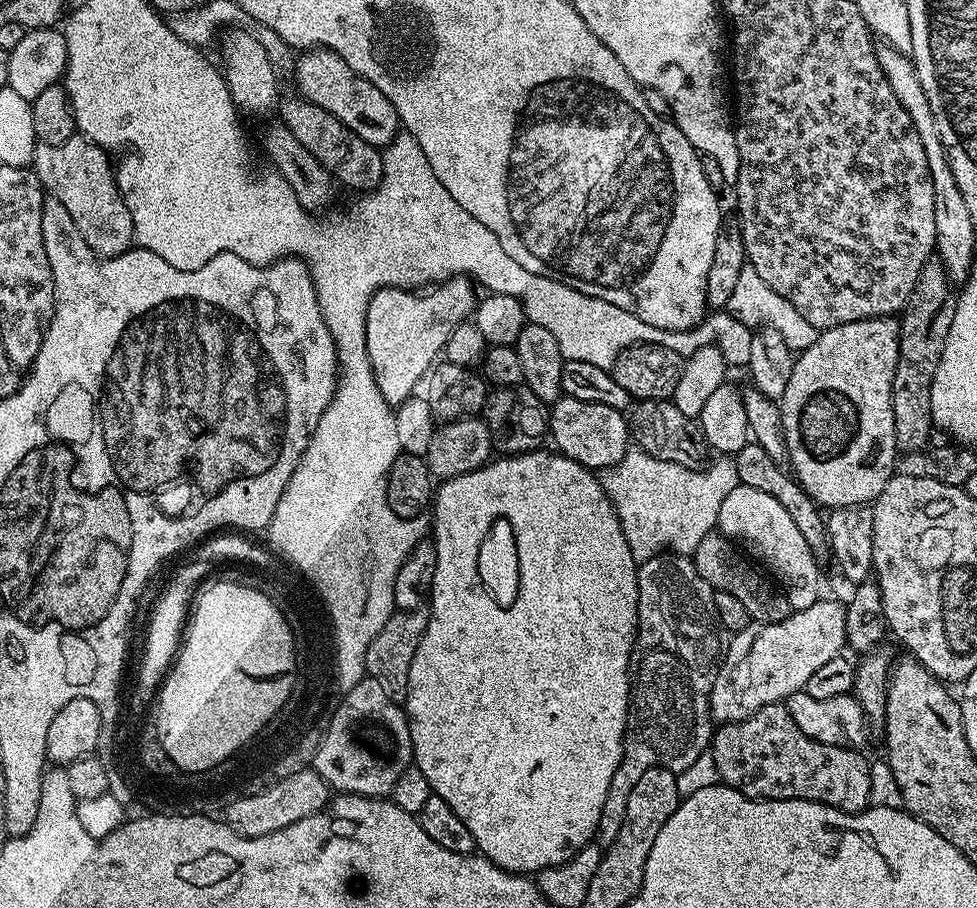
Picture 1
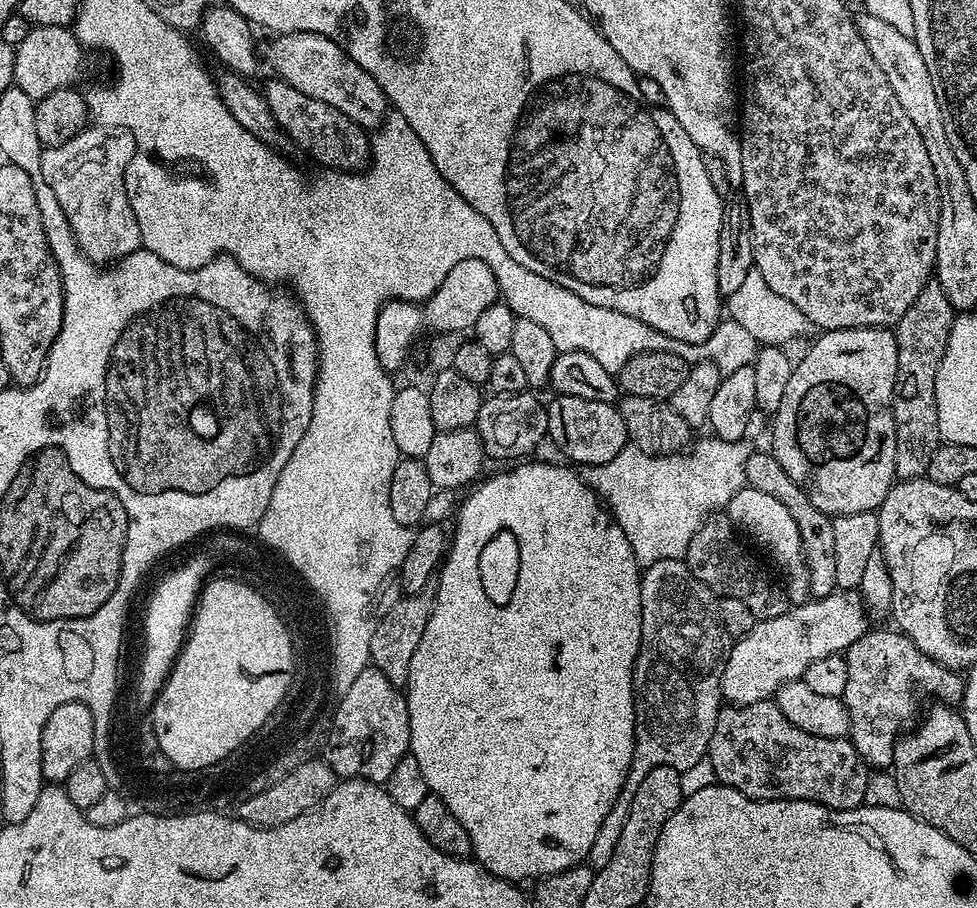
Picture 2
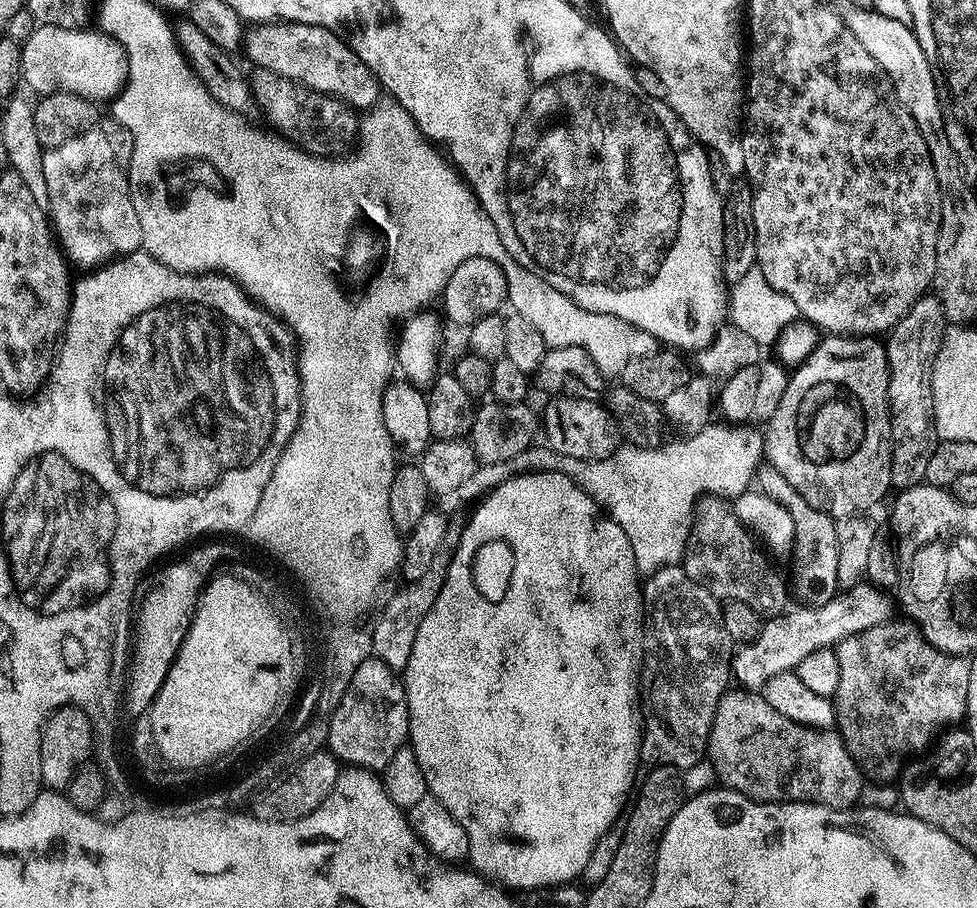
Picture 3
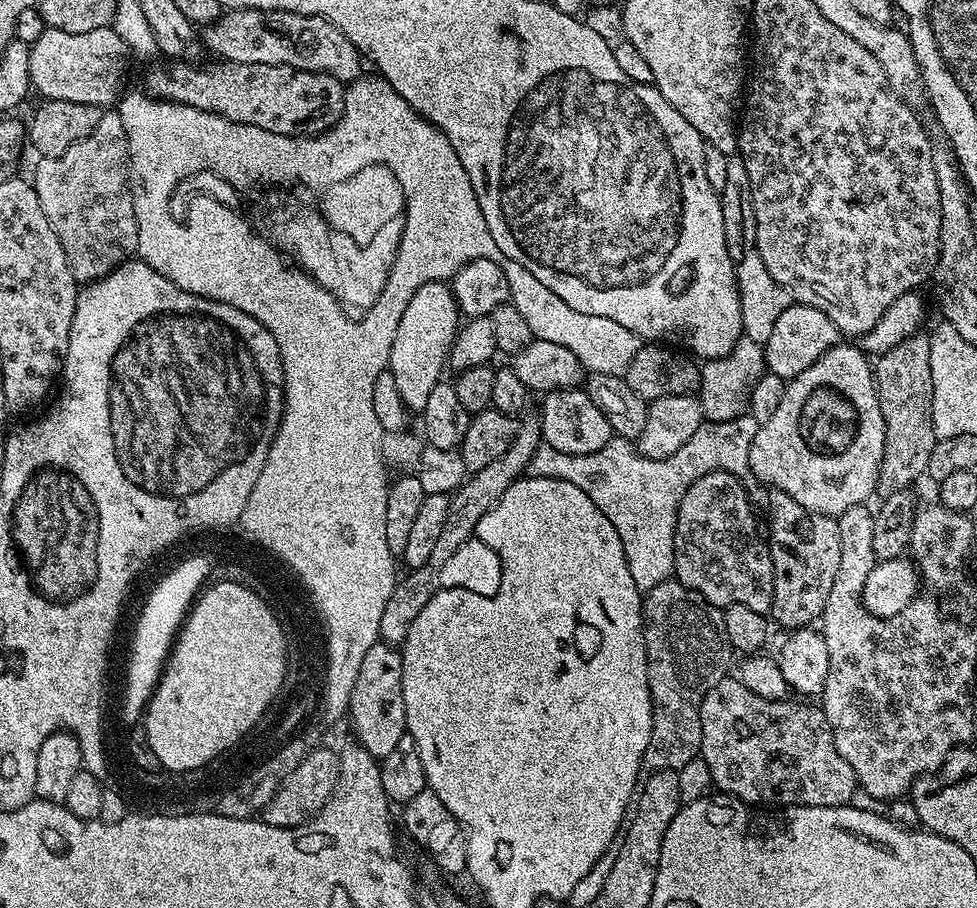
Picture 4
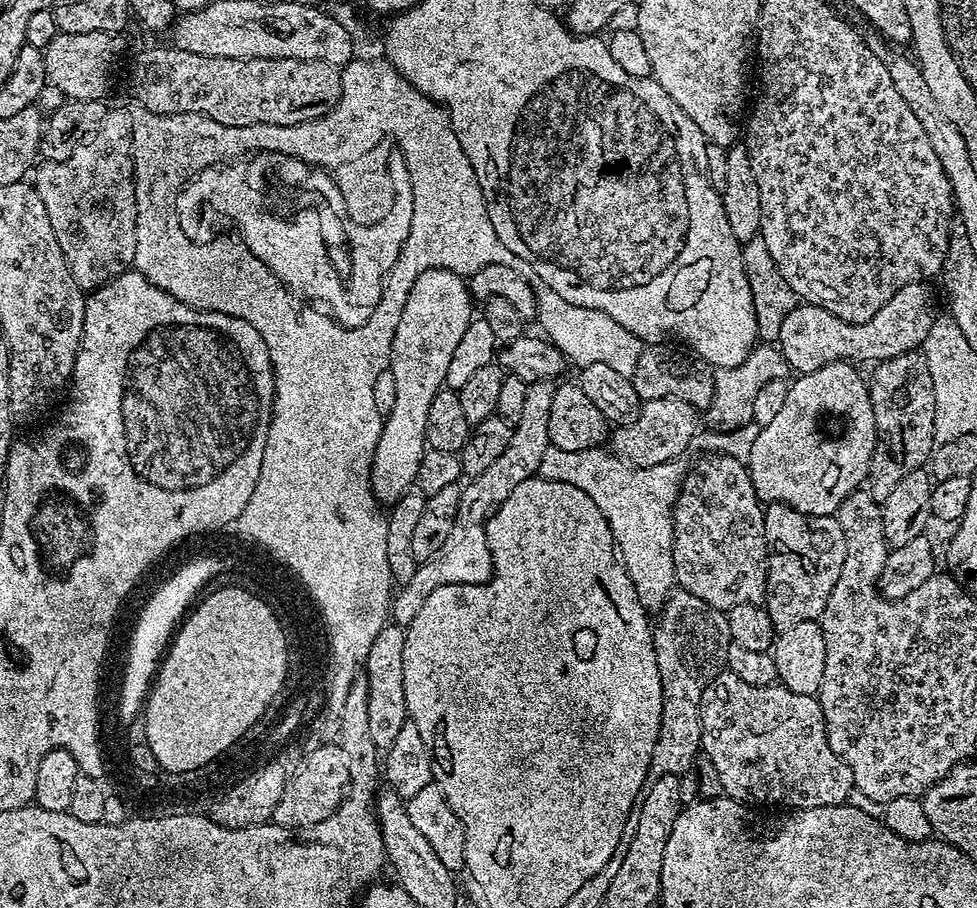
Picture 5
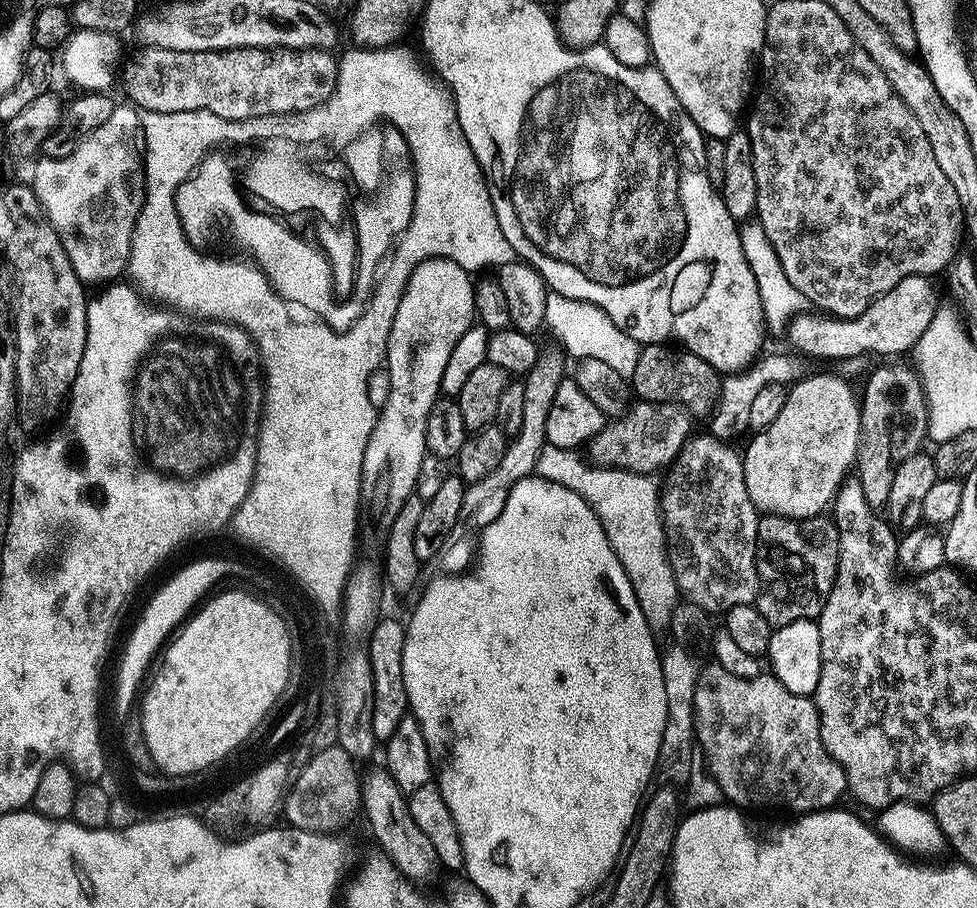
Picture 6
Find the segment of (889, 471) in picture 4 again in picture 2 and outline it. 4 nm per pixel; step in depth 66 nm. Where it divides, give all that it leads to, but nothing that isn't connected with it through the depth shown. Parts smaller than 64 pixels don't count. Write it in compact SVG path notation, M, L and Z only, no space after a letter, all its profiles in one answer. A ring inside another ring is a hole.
M929 282L922 294L914 298L914 306L910 306L894 326L898 358L892 417L896 423L894 470L897 481L927 477L930 458L934 458L934 450L942 442L938 430L936 371L946 350L953 319L954 313L946 302L946 294L942 294L939 284Z

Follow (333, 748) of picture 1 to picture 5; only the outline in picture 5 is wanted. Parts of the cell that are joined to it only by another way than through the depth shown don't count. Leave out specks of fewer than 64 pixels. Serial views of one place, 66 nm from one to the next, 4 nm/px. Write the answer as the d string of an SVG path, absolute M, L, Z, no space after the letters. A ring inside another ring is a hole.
M391 622L378 630L378 638L370 645L370 654L362 665L363 675L368 677L368 719L370 722L370 738L374 738L377 749L387 750L390 742L394 742L398 730L402 730L408 721L406 706L406 686L402 682L402 650L404 649L405 629Z

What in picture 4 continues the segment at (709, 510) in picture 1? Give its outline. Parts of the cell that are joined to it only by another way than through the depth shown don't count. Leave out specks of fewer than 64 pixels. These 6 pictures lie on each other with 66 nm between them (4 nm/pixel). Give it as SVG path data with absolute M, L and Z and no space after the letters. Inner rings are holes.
M739 418L724 421L721 424L703 423L698 430L670 458L646 458L636 451L629 441L619 438L612 443L602 446L594 454L562 454L562 450L554 450L550 445L541 443L540 448L534 452L534 458L528 463L528 476L534 478L554 478L562 482L570 482L578 486L606 518L610 518L610 526L618 530L618 538L622 538L622 550L626 554L626 566L630 570L630 578L634 578L634 586L641 594L646 594L654 586L673 579L676 563L676 519L678 506L686 494L688 487L707 472L729 472L735 476L743 477L748 472L750 462L750 446L754 442L754 434L758 434L761 421L751 418Z

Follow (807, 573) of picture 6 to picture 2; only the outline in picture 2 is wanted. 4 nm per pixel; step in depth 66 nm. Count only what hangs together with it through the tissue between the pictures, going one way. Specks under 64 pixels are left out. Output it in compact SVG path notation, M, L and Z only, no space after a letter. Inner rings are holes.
M749 451L746 458L746 481L751 487L762 490L762 494L770 494L774 498L778 498L778 502L782 502L782 506L786 506L786 510L790 510L790 518L794 518L794 522L798 525L798 534L802 540L804 564L808 568L809 593L813 597L819 598L829 596L831 592L837 591L832 517L827 516L822 510L818 510L818 506L814 506L814 502L810 502L810 498L798 486L798 482L794 482L794 478L790 478L790 474L786 474L786 470L782 470L778 458L773 456L771 451Z

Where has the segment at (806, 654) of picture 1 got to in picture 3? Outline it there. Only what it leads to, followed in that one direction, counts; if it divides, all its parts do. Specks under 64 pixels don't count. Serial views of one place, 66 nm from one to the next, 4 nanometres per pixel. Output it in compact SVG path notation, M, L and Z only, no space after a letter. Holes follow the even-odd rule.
M861 582L853 588L843 589L830 602L813 608L796 606L783 614L765 619L753 644L745 644L735 653L734 676L745 689L756 690L768 677L793 671L806 654L816 648L832 648L845 636L889 623L893 619L892 600L883 587L871 582Z

